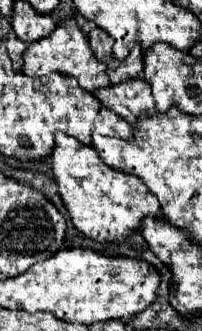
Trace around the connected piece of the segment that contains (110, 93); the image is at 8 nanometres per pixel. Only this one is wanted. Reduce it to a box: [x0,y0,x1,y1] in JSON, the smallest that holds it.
[94,80,154,124]

